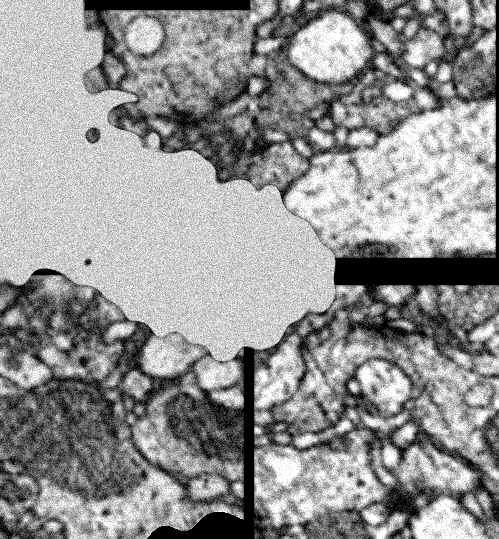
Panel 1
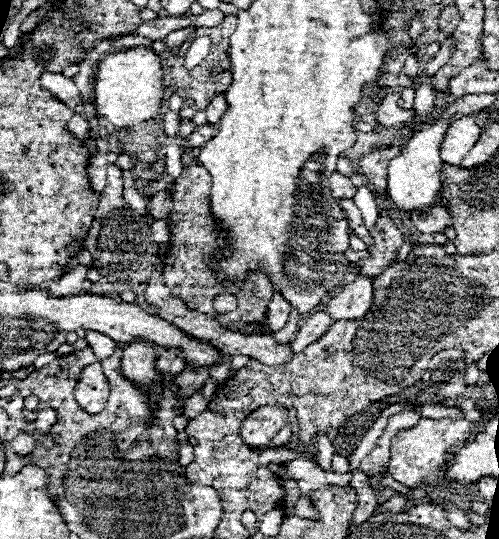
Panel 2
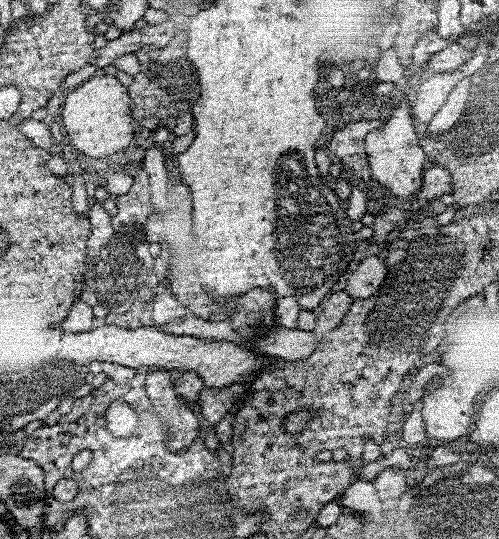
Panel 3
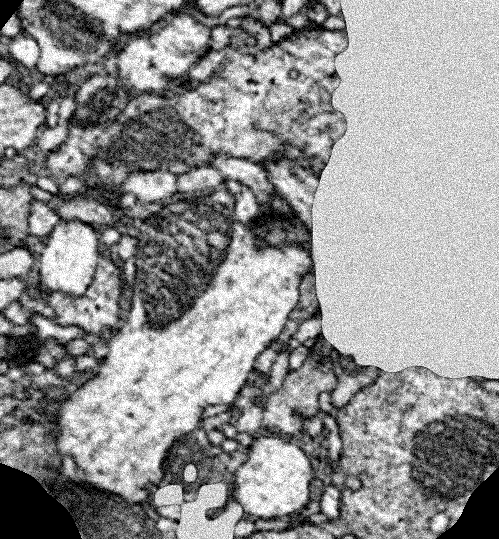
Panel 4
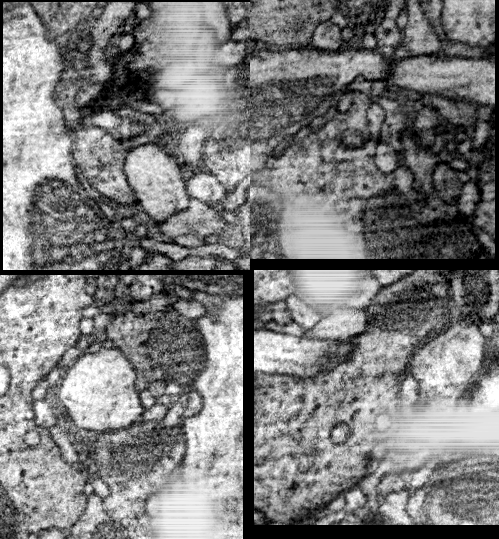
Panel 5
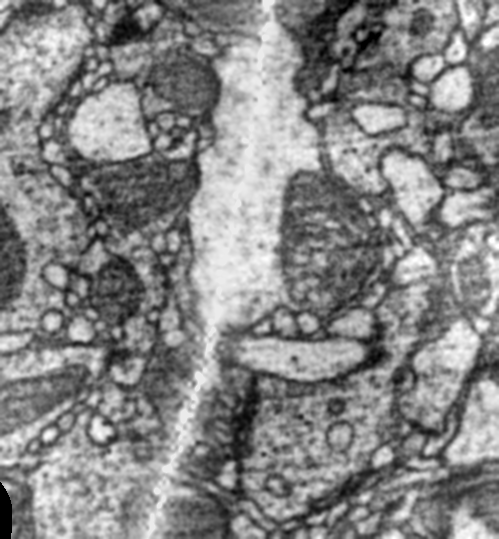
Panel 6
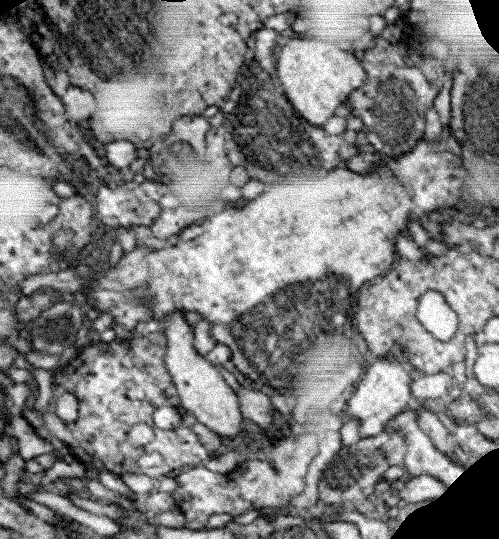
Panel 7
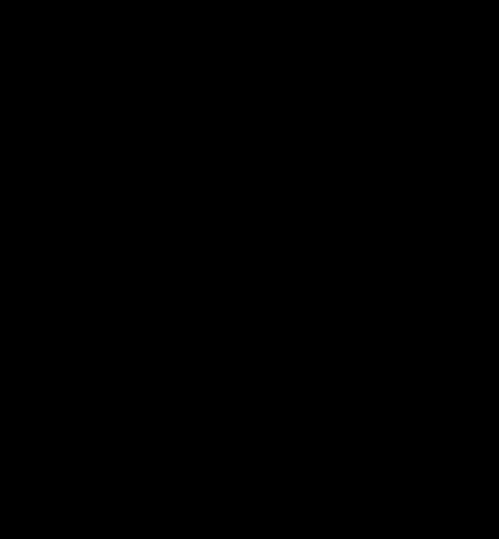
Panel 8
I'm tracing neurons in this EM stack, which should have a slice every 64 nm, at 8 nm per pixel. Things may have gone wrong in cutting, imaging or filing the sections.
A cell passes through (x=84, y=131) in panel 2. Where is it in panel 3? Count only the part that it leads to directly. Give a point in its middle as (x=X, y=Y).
(x=58, y=166)

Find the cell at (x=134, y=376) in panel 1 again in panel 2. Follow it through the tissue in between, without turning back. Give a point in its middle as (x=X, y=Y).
(x=438, y=219)

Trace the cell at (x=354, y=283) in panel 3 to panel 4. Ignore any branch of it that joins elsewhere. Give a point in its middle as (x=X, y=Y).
(x=148, y=186)

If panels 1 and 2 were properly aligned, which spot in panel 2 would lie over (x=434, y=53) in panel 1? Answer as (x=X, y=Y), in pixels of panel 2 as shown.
(x=187, y=0)

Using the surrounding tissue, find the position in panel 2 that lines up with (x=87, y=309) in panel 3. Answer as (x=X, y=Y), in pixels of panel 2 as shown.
(x=82, y=274)

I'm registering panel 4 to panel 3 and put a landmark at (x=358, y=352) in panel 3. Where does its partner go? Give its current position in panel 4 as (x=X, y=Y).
(x=214, y=138)

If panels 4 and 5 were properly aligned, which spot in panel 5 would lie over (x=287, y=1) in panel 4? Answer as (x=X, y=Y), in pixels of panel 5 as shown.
(x=387, y=492)

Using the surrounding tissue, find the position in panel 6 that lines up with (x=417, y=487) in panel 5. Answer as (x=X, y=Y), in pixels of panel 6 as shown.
(x=416, y=491)

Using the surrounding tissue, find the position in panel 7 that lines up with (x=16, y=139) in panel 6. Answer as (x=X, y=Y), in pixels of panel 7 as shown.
(x=257, y=0)

